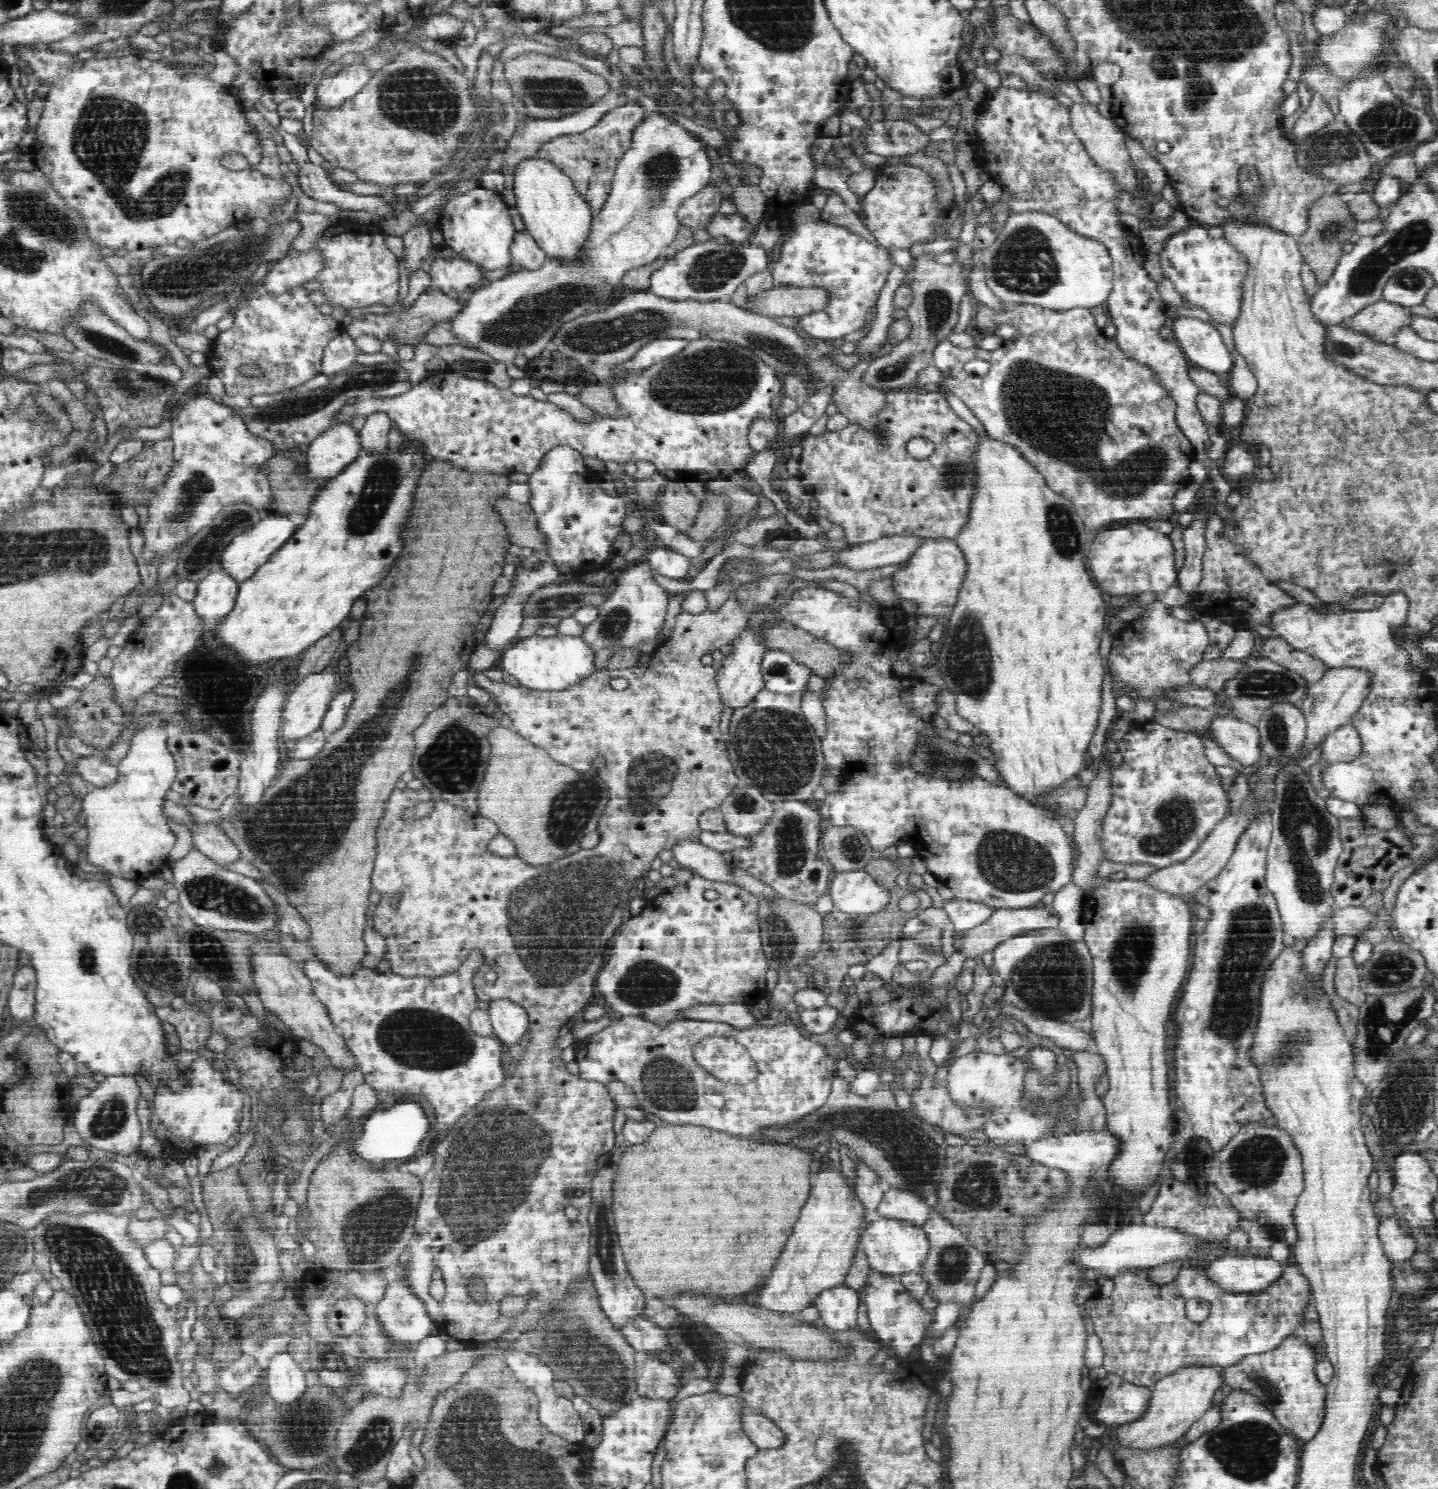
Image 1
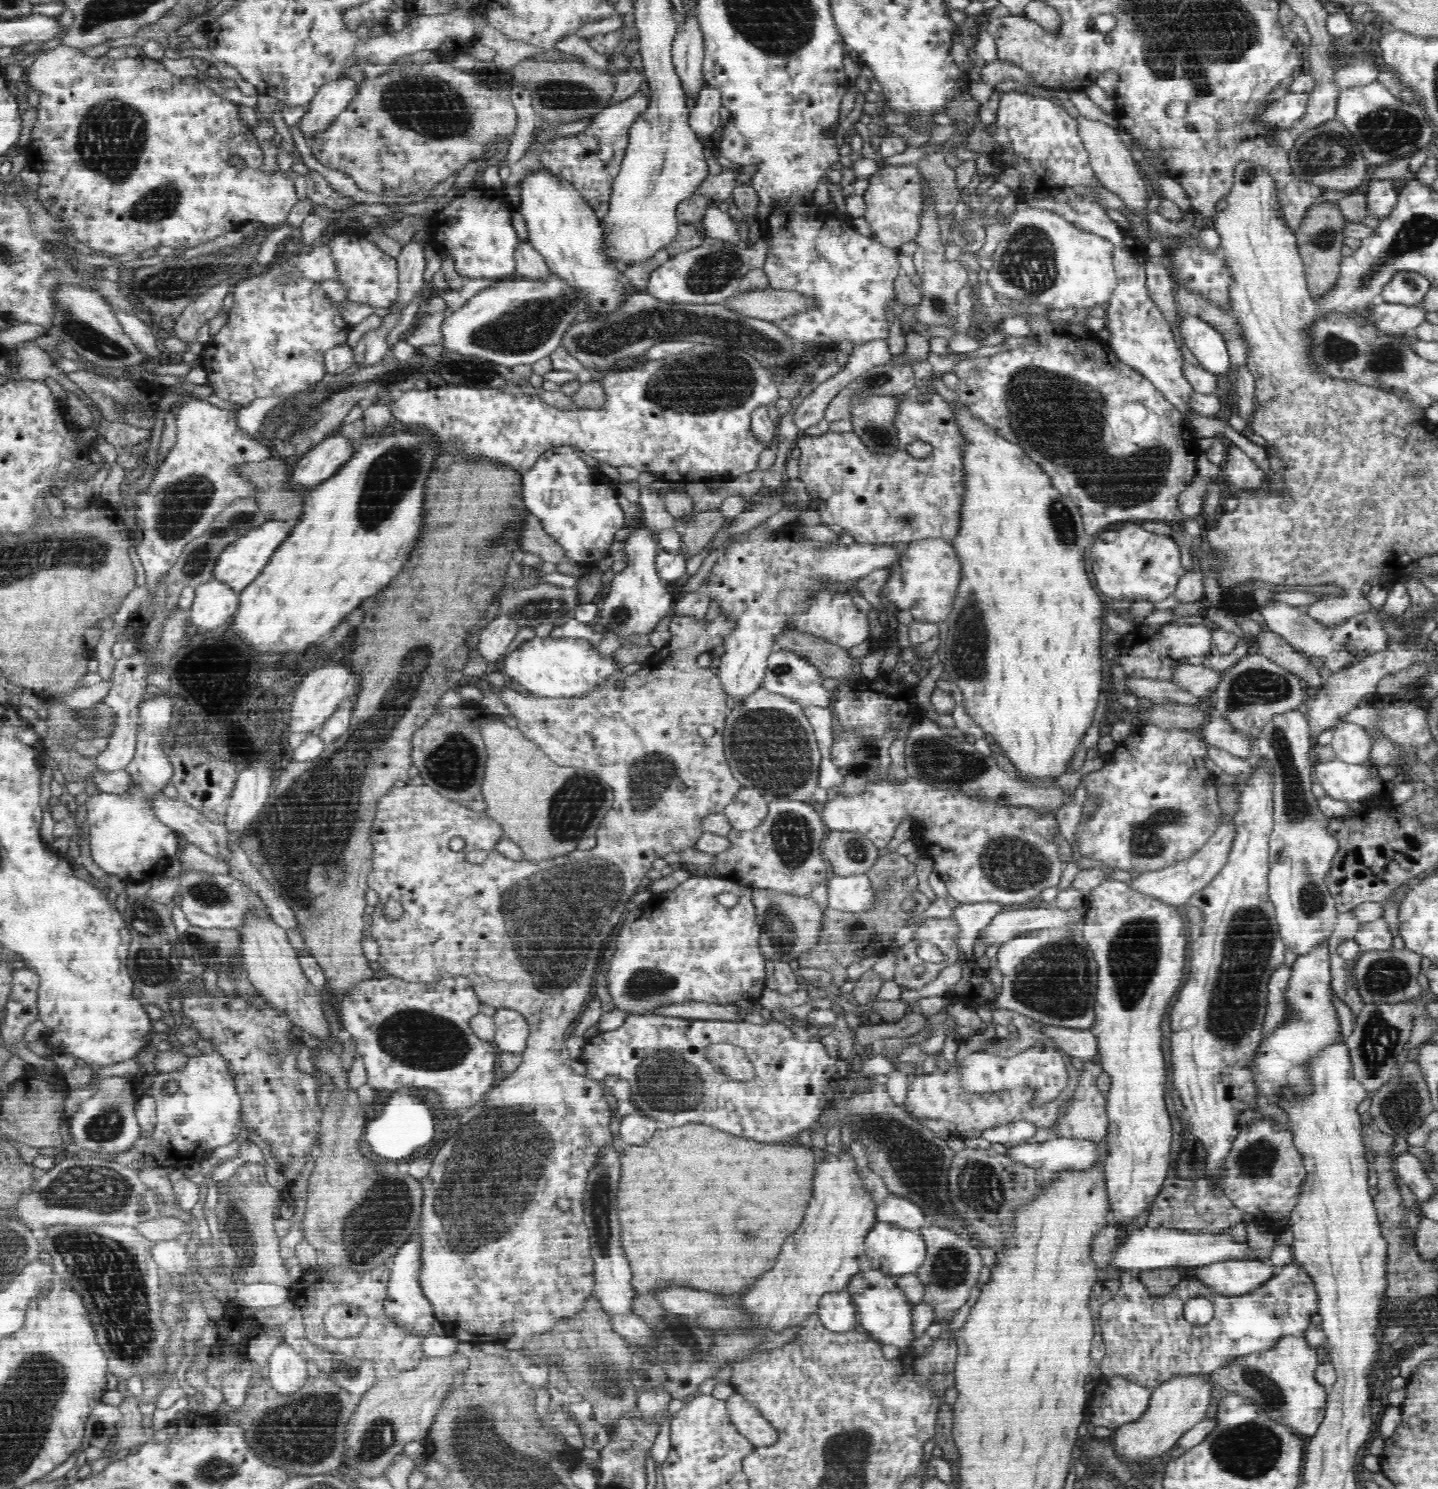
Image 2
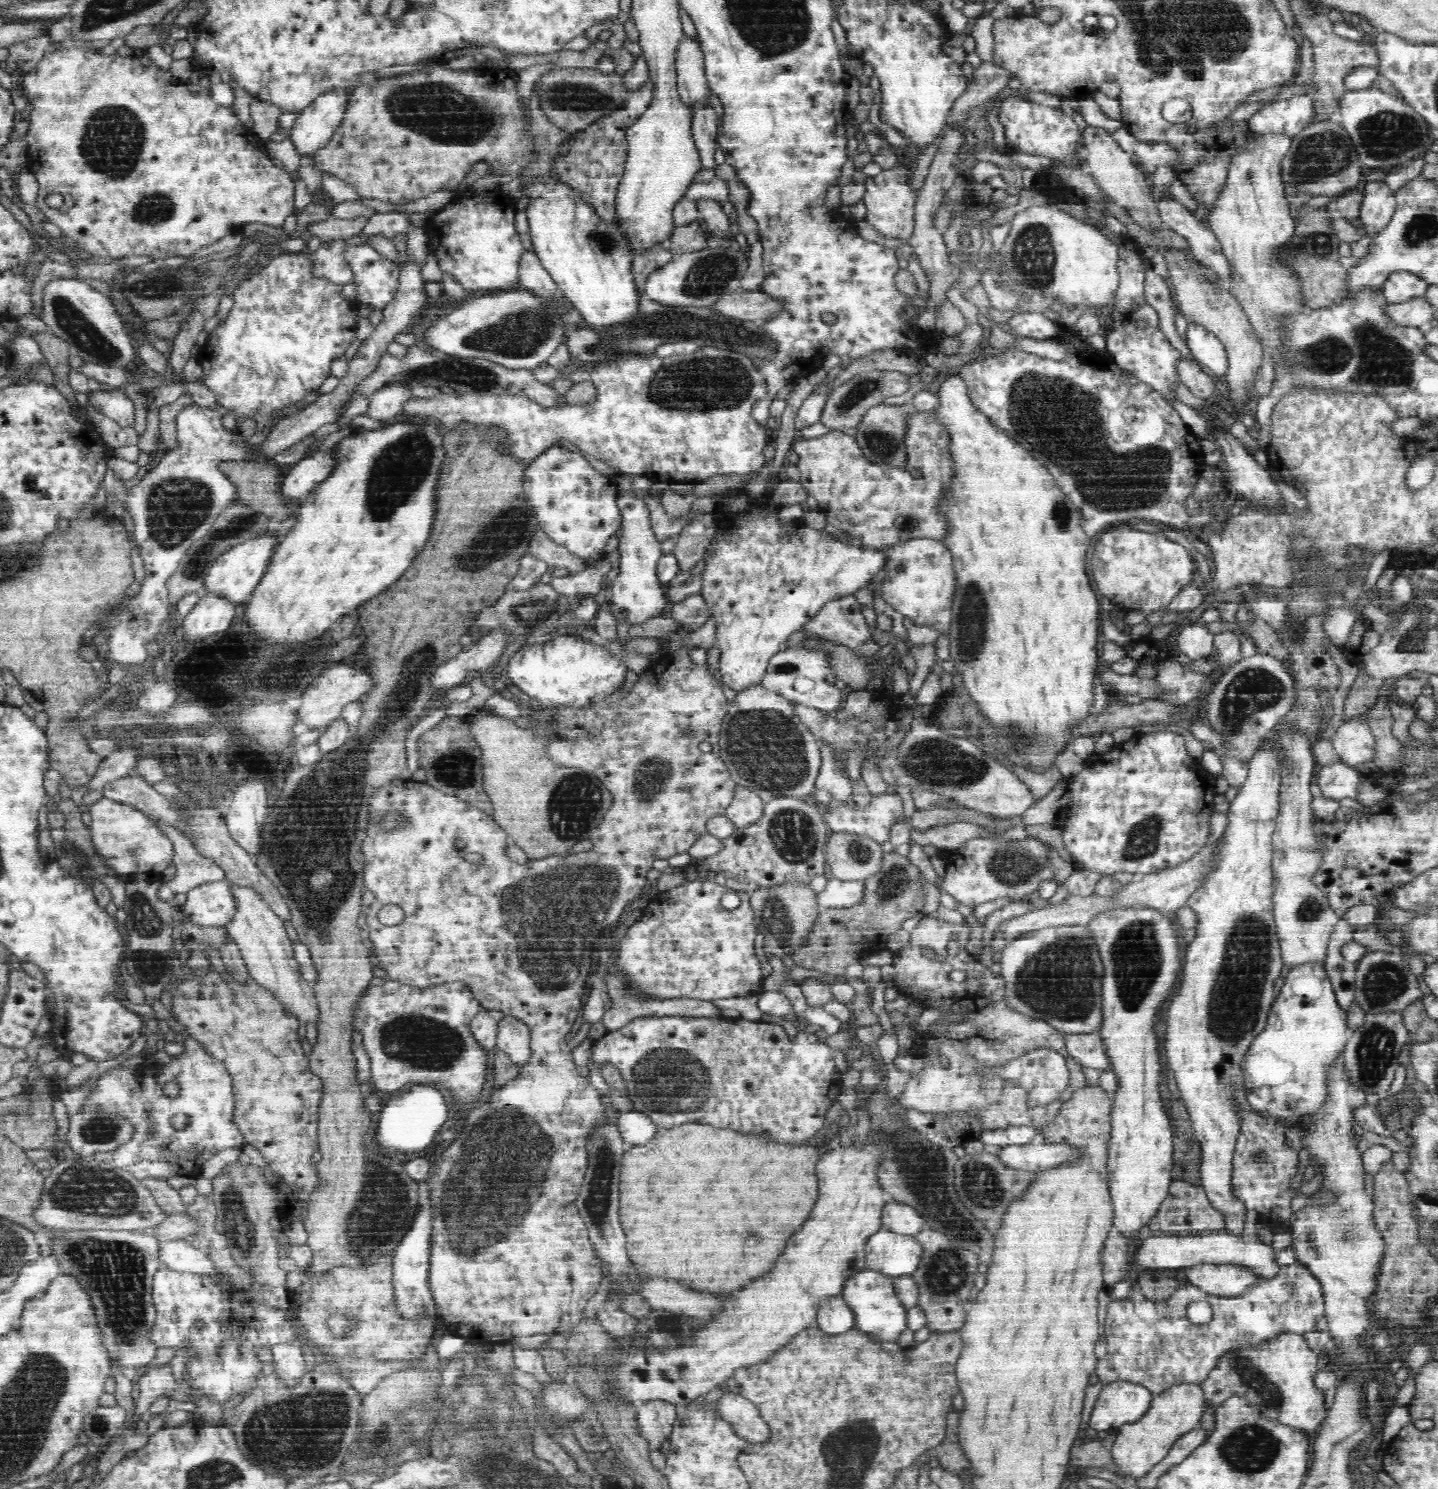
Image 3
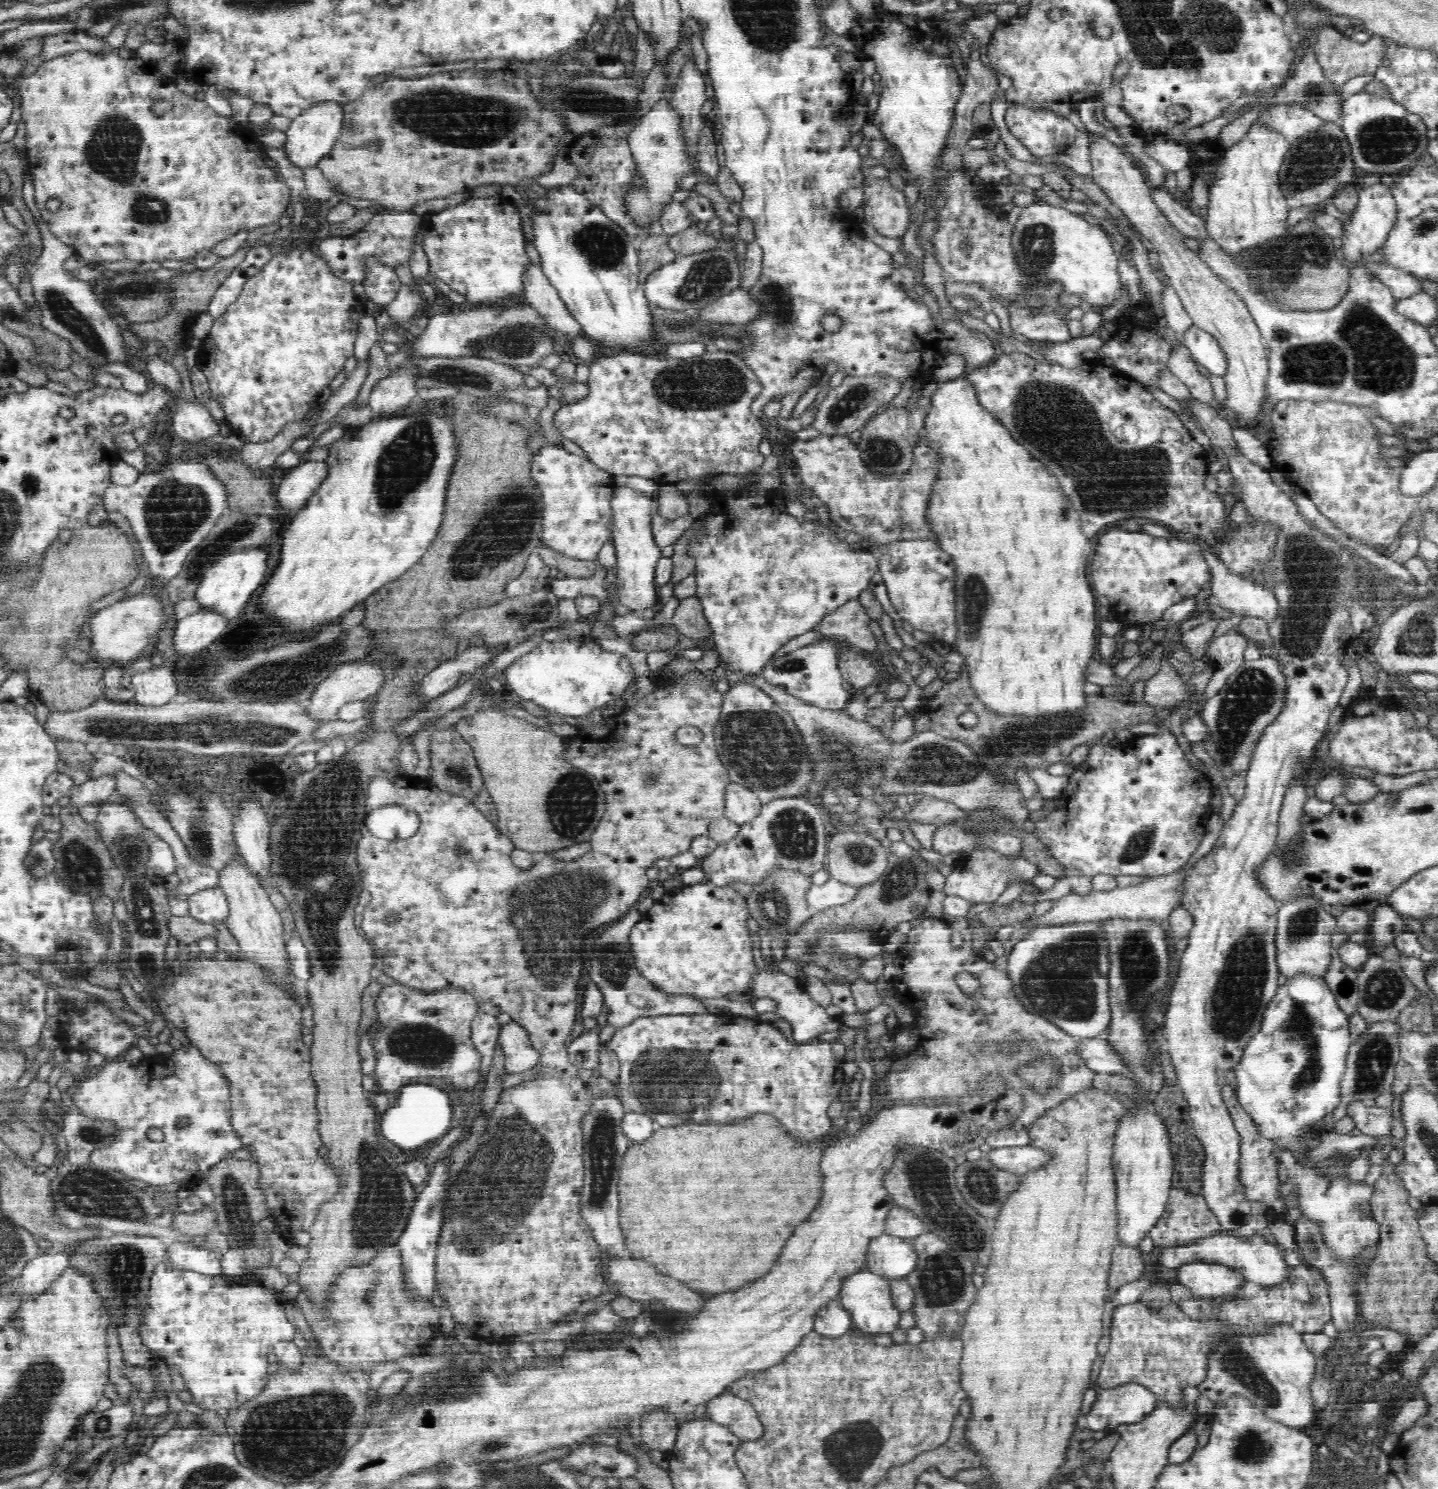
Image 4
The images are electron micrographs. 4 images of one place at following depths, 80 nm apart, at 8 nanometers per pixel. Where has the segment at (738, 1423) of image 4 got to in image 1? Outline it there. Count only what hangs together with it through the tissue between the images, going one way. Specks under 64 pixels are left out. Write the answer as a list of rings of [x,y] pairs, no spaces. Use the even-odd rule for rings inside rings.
[[[742,1407],[742,1431],[759,1449],[773,1449],[784,1444],[786,1435],[774,1422],[752,1407]]]

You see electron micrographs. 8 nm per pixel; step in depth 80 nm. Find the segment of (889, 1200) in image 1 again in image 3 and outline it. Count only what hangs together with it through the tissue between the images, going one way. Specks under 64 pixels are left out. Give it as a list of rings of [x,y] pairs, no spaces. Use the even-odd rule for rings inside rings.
[[[891,1199],[884,1205],[881,1215],[883,1227],[900,1234],[917,1235],[925,1222],[911,1205]]]

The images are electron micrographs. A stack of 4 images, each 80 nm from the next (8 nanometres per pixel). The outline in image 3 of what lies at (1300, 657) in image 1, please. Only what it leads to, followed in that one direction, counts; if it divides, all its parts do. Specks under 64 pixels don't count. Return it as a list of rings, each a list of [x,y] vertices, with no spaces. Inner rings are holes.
[[[1262,619],[1247,620],[1242,622],[1200,622],[1205,625],[1212,634],[1218,634],[1225,631],[1240,630],[1244,635],[1251,637],[1258,652],[1268,654],[1283,662],[1284,665],[1289,664],[1289,656],[1285,646],[1282,646],[1279,636],[1275,633],[1274,628]]]

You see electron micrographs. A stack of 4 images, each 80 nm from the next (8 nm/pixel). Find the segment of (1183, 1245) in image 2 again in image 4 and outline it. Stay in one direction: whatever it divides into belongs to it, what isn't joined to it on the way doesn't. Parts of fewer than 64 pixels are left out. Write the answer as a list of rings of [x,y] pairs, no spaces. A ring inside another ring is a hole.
[[[1221,1231],[1208,1238],[1200,1238],[1184,1244],[1184,1246],[1172,1246],[1172,1248],[1156,1248],[1152,1258],[1160,1266],[1168,1266],[1168,1269],[1177,1269],[1185,1264],[1198,1261],[1207,1263],[1216,1262],[1230,1268],[1239,1269],[1247,1278],[1247,1284],[1264,1288],[1286,1282],[1285,1274],[1289,1266],[1284,1261],[1284,1250],[1278,1245],[1266,1242],[1263,1235],[1253,1235],[1250,1238],[1234,1238],[1233,1235]]]

